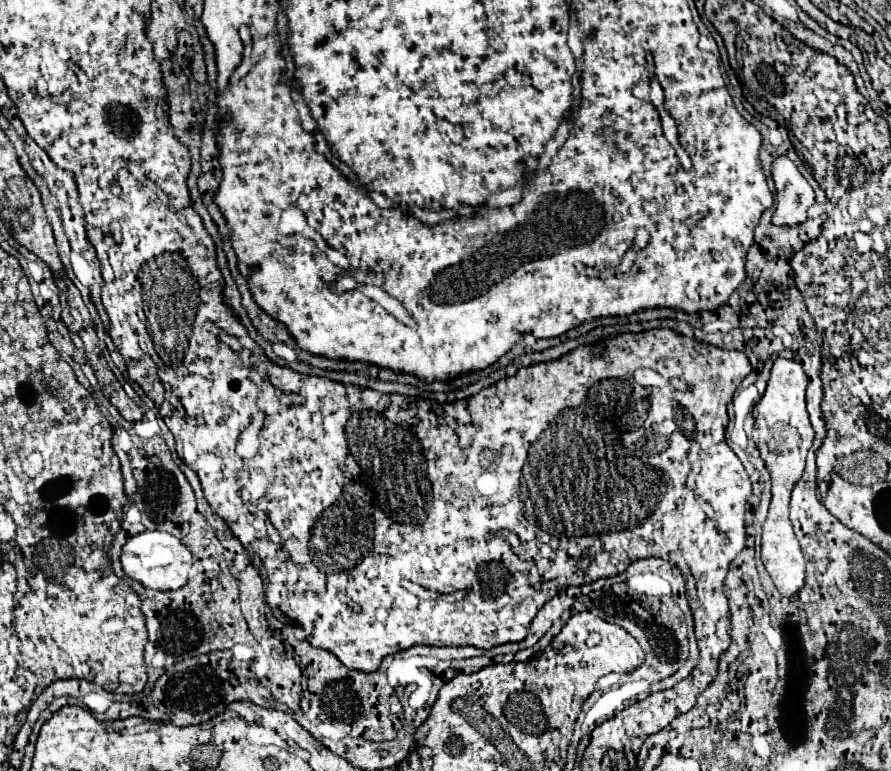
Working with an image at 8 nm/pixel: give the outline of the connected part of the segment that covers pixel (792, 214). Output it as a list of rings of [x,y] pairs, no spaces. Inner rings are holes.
[[[778,157],[774,161],[772,177],[776,183],[777,199],[772,223],[789,227],[804,223],[807,220],[808,209],[814,205],[814,191],[808,185],[808,181],[786,157]]]

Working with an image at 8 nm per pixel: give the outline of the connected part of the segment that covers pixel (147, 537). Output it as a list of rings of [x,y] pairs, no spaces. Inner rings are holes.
[[[144,531],[126,541],[122,547],[120,563],[124,567],[124,573],[136,581],[140,581],[144,587],[150,589],[180,589],[188,581],[188,571],[192,567],[192,553],[184,547],[180,539],[166,531]]]

